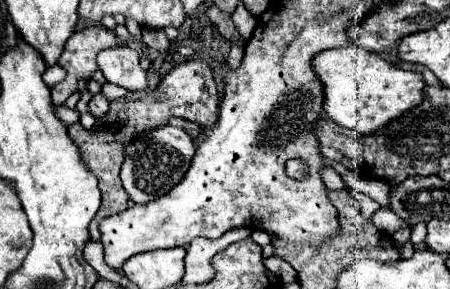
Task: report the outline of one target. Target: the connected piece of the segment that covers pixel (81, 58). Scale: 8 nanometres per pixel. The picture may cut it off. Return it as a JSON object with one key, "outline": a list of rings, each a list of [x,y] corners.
{"outline":[[[89,27],[73,33],[65,43],[65,51],[59,57],[59,65],[67,71],[67,77],[51,87],[51,97],[55,105],[63,105],[65,99],[77,91],[79,79],[91,79],[97,67],[97,53],[103,49],[117,47],[117,37],[105,27]]]}

